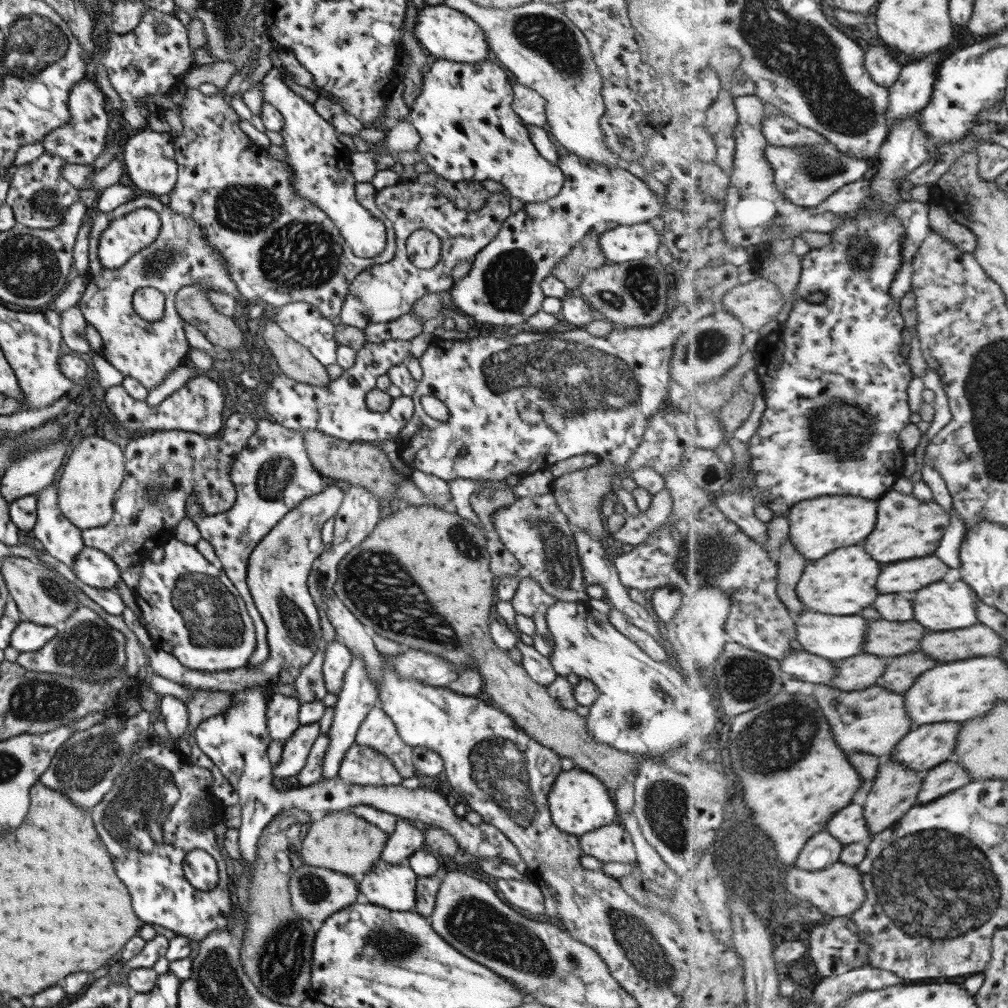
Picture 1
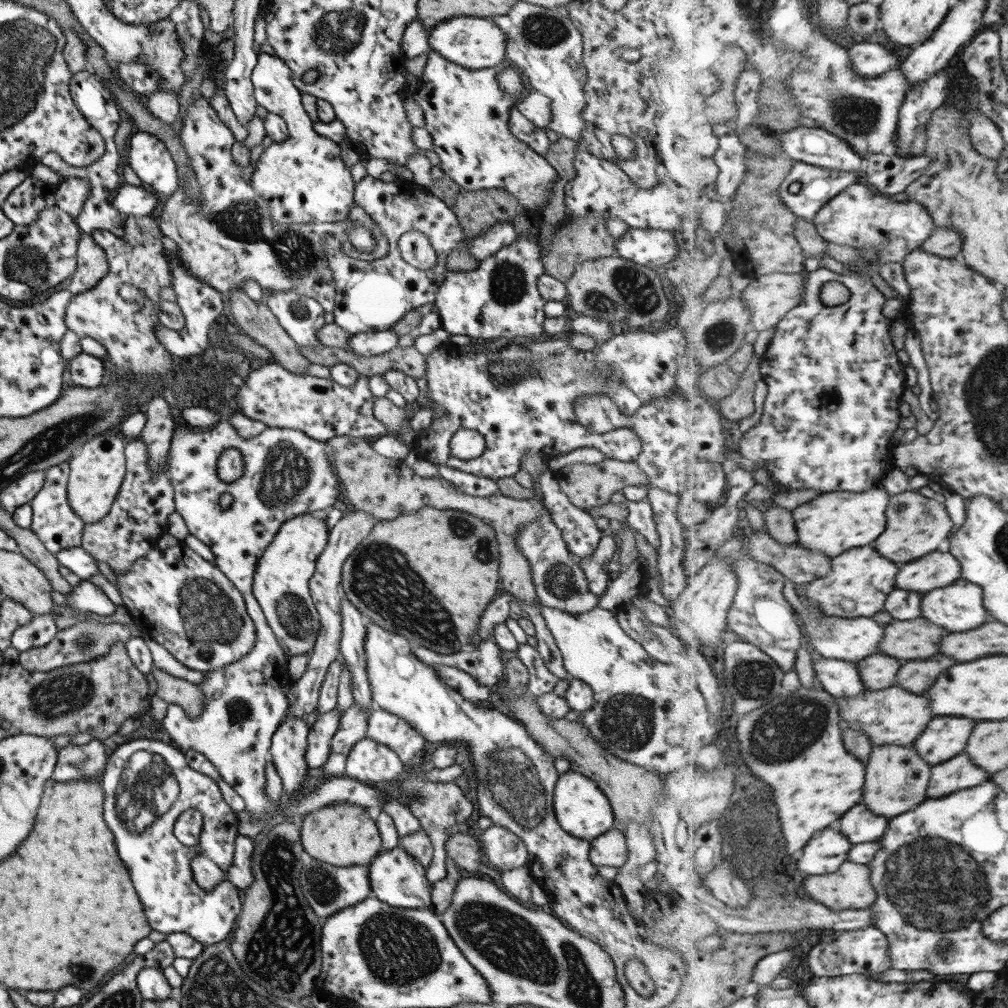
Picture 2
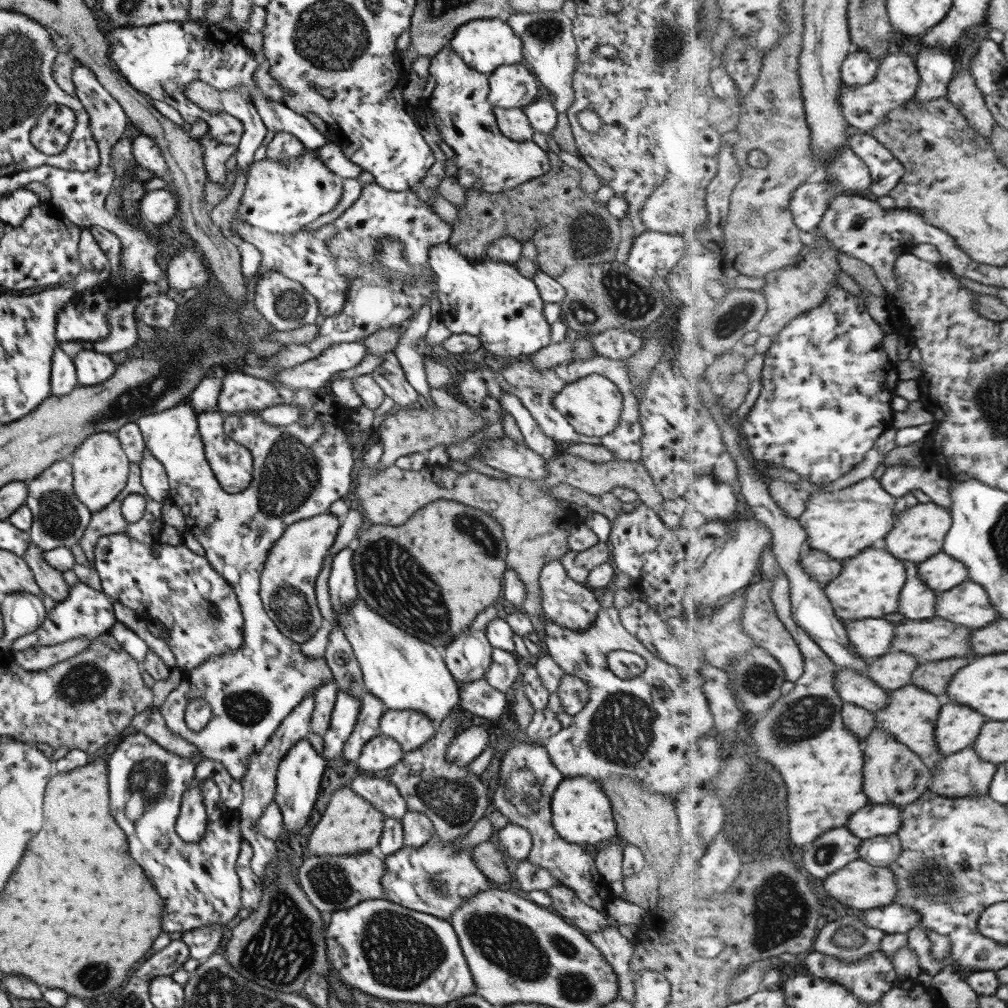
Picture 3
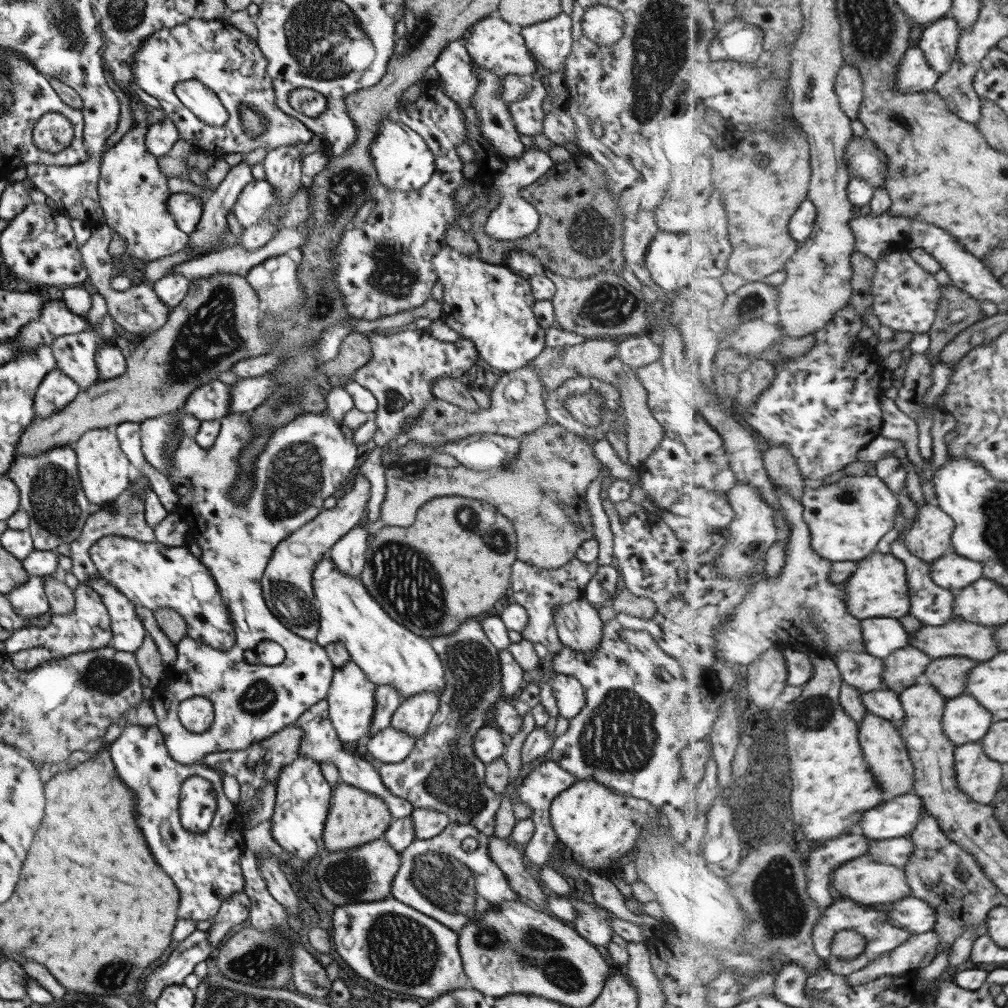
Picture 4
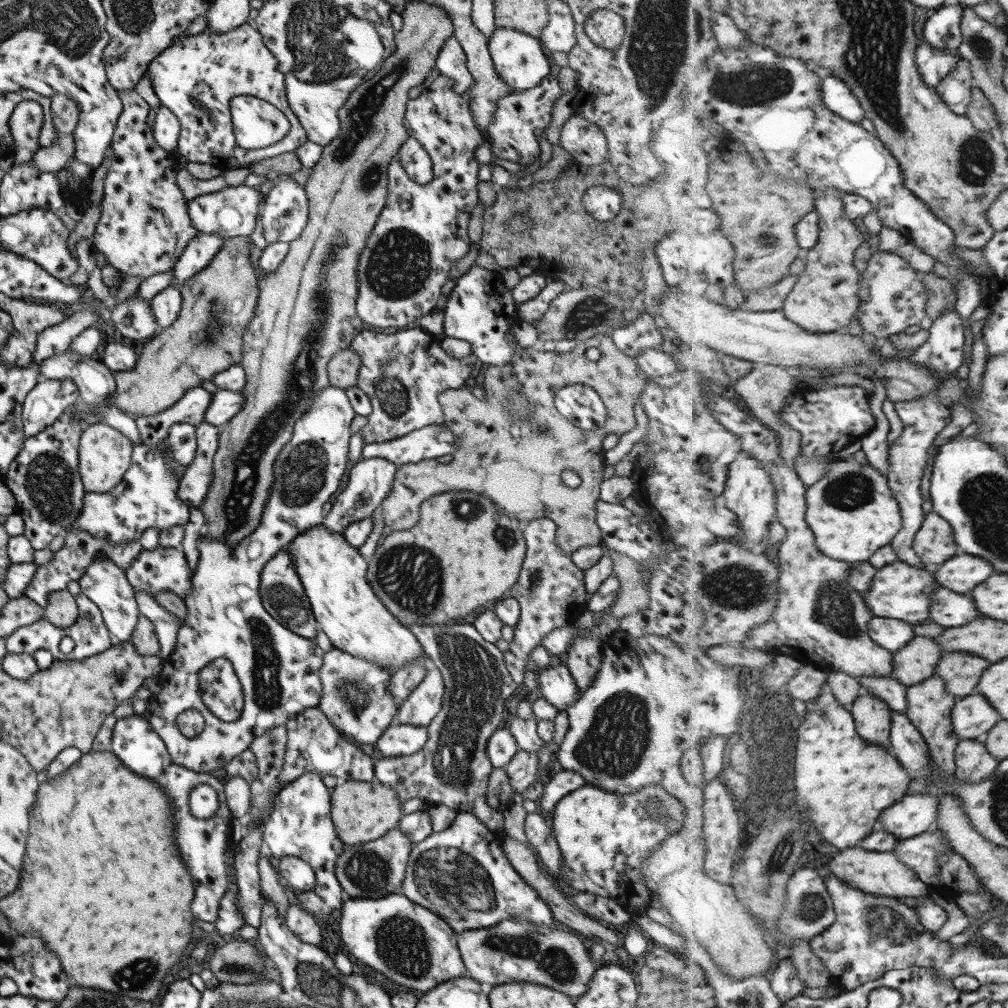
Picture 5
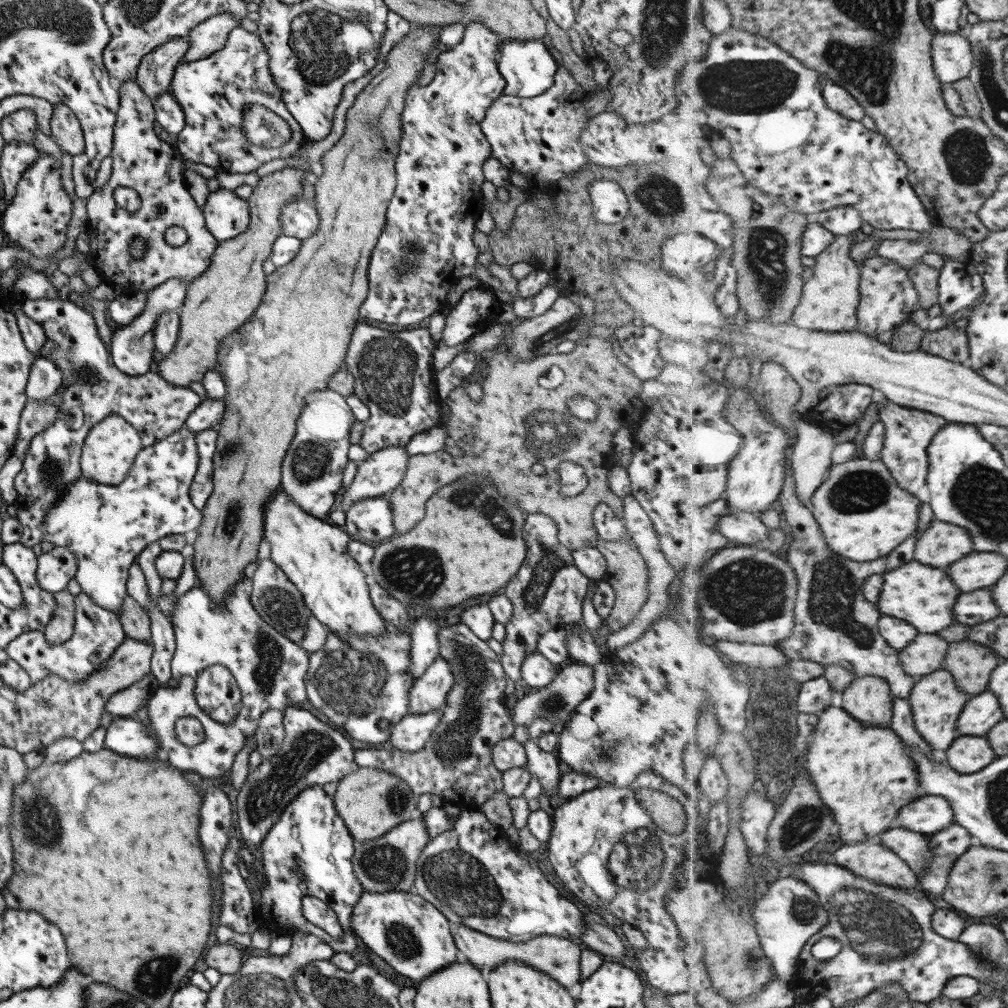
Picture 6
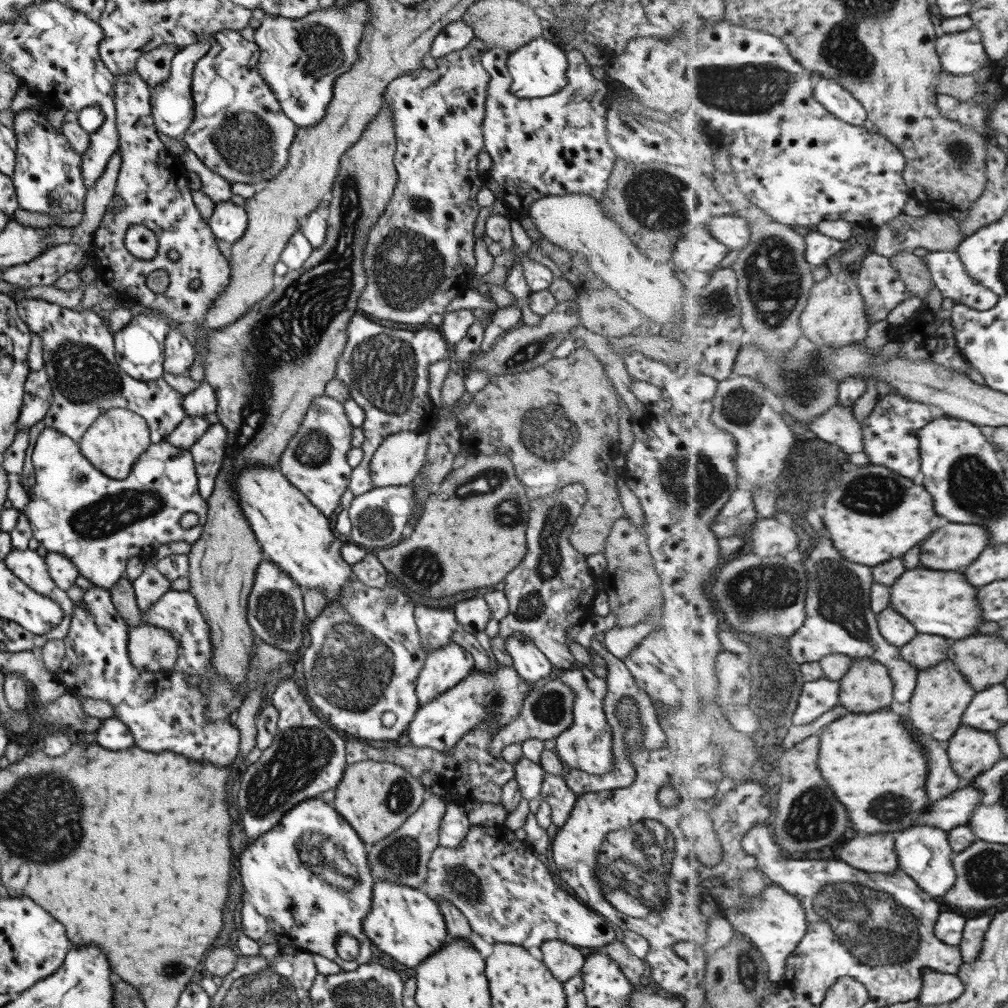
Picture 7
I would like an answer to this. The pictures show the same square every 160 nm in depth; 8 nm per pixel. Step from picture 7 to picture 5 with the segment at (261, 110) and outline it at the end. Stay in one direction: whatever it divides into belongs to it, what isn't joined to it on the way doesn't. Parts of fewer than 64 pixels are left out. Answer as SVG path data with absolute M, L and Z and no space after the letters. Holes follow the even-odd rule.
M247 23L240 24L225 34L217 34L205 28L199 34L180 34L172 40L165 50L162 50L148 64L146 75L150 76L154 93L160 100L160 104L168 108L180 122L176 149L181 157L189 162L213 165L222 172L229 169L237 169L243 165L252 165L256 161L273 158L278 154L295 151L307 141L307 135L301 129L297 117L289 110L284 91L284 76L276 69L277 59L263 44L258 30L249 27ZM234 96L253 96L276 106L289 121L289 133L276 144L263 149L244 150L235 144L232 134L232 122L230 121L230 100ZM192 100L206 106L206 112L196 107Z

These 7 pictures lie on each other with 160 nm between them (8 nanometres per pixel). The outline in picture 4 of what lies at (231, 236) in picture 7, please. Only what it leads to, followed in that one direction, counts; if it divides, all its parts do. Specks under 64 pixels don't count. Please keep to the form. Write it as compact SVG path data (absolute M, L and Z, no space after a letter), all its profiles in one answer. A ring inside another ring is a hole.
M251 180L236 197L232 207L233 216L243 229L255 226L269 208L277 206L277 195L270 183L263 180ZM173 193L165 199L165 210L173 217L177 228L185 234L196 229L201 217L203 198L188 193Z

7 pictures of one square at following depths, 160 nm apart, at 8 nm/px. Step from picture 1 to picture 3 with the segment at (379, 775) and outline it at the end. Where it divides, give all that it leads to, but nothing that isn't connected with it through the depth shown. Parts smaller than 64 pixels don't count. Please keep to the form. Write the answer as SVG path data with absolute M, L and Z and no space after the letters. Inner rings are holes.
M381 734L375 735L371 740L368 740L363 748L361 748L359 757L357 757L355 764L359 766L359 772L379 772L380 770L389 769L396 762L399 762L402 758L402 751L399 748L397 741L392 738L385 737Z

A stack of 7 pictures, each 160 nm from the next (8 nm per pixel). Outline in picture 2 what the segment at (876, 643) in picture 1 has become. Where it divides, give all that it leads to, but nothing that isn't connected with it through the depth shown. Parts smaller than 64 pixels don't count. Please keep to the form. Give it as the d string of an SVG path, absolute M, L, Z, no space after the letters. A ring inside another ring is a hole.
M917 618L911 622L899 622L887 626L887 634L883 638L881 652L891 654L895 658L929 658L941 652L941 640L947 630L935 626L925 618Z

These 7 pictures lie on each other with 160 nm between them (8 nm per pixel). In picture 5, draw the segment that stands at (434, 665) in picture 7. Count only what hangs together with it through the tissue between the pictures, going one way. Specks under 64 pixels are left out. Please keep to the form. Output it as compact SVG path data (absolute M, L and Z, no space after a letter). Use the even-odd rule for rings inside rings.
M434 666L427 667L426 674L413 691L398 706L393 724L424 726L437 714L444 693L443 680Z

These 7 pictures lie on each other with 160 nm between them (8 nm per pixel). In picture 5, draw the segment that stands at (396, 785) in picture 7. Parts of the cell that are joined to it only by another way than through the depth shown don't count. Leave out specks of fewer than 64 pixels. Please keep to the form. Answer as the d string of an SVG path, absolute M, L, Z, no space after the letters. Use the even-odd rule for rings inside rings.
M342 781L336 784L330 791L330 817L335 825L338 839L344 845L356 845L375 840L380 836L386 836L388 830L395 829L398 826L403 815L400 809L402 803L391 787L385 786L379 781Z

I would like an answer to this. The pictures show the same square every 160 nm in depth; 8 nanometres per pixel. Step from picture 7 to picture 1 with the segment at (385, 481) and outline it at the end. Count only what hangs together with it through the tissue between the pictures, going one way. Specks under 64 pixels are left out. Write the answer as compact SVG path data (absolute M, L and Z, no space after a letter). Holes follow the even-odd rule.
M335 485L324 489L289 509L277 524L257 543L248 556L246 585L264 626L269 657L259 666L241 667L232 671L204 673L185 668L173 656L150 648L145 651L148 668L187 690L209 692L247 692L255 688L270 688L277 681L281 668L301 668L311 662L321 644L319 612L308 593L306 578L311 563L324 551L319 537L322 524L339 508L344 492Z

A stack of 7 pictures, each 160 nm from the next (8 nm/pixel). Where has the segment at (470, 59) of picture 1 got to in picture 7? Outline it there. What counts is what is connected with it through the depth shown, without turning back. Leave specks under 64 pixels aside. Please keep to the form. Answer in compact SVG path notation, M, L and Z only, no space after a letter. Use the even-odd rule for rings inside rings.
M539 37L508 53L506 68L511 77L508 91L517 98L541 98L559 92L566 83L566 56L564 50L555 45L553 39Z

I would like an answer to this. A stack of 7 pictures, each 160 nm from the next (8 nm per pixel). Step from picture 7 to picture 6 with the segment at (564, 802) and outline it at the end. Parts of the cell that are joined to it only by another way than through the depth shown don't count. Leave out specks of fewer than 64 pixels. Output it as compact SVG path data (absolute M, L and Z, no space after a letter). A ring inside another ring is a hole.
M528 738L522 748L526 756L526 769L530 776L537 778L542 790L554 795L551 799L554 803L558 802L558 788L556 786L563 767L555 753L547 753L539 749L537 742L532 738Z

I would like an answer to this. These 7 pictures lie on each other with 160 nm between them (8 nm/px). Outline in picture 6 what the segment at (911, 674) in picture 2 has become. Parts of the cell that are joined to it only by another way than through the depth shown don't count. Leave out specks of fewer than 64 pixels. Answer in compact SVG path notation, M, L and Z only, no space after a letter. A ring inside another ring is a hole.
M955 642L947 654L947 670L955 674L955 683L962 692L979 694L989 688L993 670L1001 658L987 646L977 642Z

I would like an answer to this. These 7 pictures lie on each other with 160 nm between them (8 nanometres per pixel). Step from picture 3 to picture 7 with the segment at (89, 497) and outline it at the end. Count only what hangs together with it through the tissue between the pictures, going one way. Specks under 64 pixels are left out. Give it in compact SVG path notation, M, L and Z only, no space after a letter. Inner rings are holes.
M124 408L110 409L95 418L78 440L80 453L87 462L109 478L123 480L137 457L150 445L149 429L141 416Z

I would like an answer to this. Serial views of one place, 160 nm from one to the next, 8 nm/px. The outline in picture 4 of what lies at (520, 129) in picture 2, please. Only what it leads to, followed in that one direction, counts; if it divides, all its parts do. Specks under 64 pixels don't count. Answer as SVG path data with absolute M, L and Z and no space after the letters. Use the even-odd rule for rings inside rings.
M471 57L470 65L474 71L474 75L478 78L478 85L474 90L474 98L470 104L476 110L476 122L478 122L479 133L483 135L483 139L487 139L487 143L491 143L491 147L495 147L495 151L503 154L505 159L519 158L523 154L524 146L519 142L519 133L515 131L506 104L500 99L503 87L498 76L485 70L483 67L478 67L475 63L471 62Z

